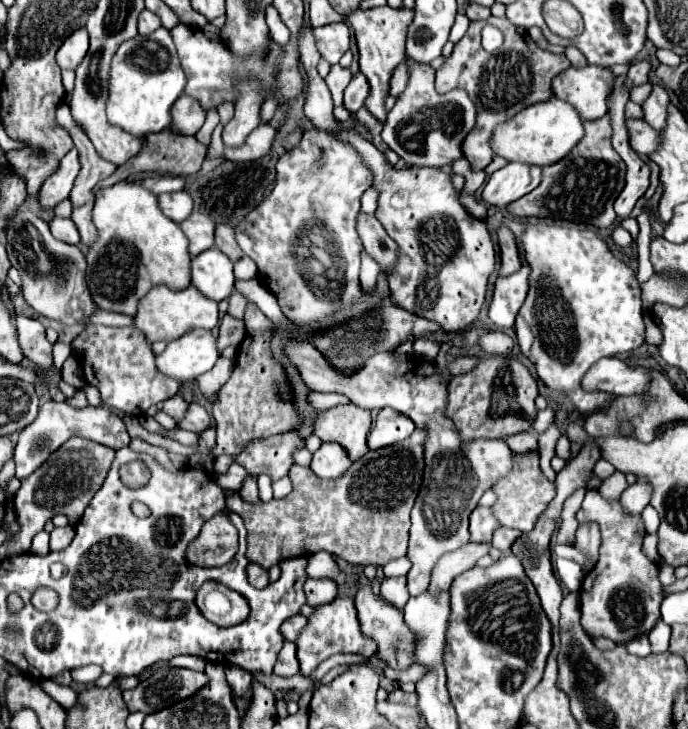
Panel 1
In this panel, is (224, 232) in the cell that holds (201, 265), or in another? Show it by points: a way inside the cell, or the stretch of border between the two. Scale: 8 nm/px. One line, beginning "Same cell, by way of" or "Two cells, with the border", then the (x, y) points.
Two cells, with the border (215, 247), (218, 248), (219, 251), (224, 252), (226, 256), (228, 256), (233, 262), (235, 262)

